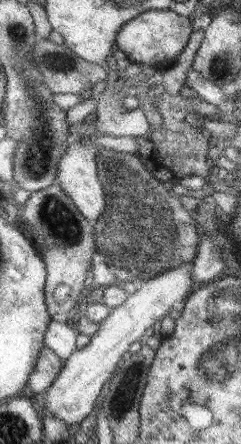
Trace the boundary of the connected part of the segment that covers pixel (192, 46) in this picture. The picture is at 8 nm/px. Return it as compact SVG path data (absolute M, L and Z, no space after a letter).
M193 31L190 34L189 40L186 41L181 55L177 57L177 61L171 68L161 73L164 91L169 95L174 96L175 94L179 94L179 89L185 84L186 71L191 68L194 53L197 51L202 39L202 31Z

